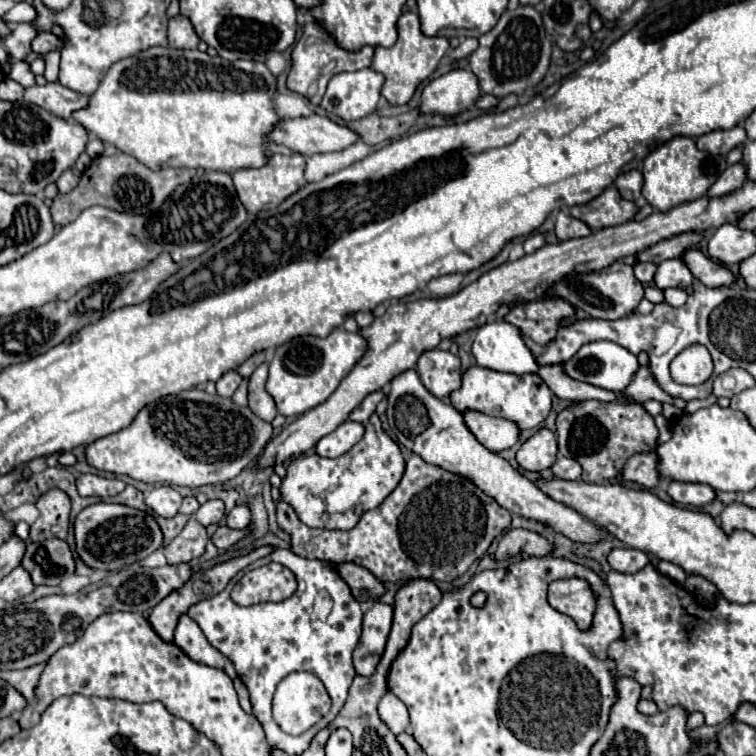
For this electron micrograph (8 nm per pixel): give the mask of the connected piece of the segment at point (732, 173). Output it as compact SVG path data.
M734 164L734 166L728 166L720 178L710 186L710 190L706 192L708 198L720 198L720 196L726 196L726 194L732 194L734 190L742 188L746 182L746 170L744 170L744 164Z

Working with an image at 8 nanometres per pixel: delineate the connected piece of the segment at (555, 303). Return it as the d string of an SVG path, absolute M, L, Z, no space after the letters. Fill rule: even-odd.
M544 298L536 302L520 302L504 316L506 322L516 326L524 336L530 336L540 346L554 340L556 328L572 320L574 306L560 298Z

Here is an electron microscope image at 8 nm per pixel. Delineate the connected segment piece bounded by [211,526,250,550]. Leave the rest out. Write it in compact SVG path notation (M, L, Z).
M219 526L216 532L212 535L211 540L218 549L227 550L232 544L236 544L240 538L244 538L250 530L232 530L228 526Z

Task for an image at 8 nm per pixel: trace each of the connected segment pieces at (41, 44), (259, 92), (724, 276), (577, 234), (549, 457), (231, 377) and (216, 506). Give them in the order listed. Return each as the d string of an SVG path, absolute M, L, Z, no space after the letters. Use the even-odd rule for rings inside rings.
M40 32L32 42L32 50L38 54L46 54L52 50L62 50L64 44L66 44L66 38L58 38L52 32Z
M148 48L138 52L132 58L124 58L120 62L116 62L104 76L104 80L100 82L98 90L90 96L88 106L80 108L76 112L72 112L72 118L82 124L88 132L96 134L102 142L108 142L112 146L116 146L120 152L134 156L136 160L140 160L142 164L146 164L152 170L162 170L162 168L204 168L206 172L210 170L222 170L222 172L236 172L240 168L260 168L268 162L268 150L264 146L264 142L268 142L266 134L276 126L276 120L280 120L272 108L272 92L276 90L276 78L270 74L270 70L266 68L266 64L256 62L256 60L236 60L236 62L228 62L220 56L208 56L206 52L200 50L174 50L174 48Z
M686 250L682 254L686 264L692 268L694 278L698 278L708 288L720 288L720 286L732 286L736 282L736 276L730 268L726 268L720 262L714 262L712 258L706 258L700 250Z
M562 212L558 214L558 220L556 220L558 240L572 240L572 238L582 238L582 236L590 236L590 234L592 234L592 230L582 220L576 220L570 214L562 214Z
M540 428L534 436L530 436L520 448L518 448L518 464L532 472L546 472L556 462L558 444L554 432L548 428Z
M230 370L230 372L226 372L218 382L216 382L216 388L218 388L218 394L220 396L232 396L234 394L234 390L238 388L238 384L242 382L242 378L240 378L240 374L236 372L236 370Z
M208 500L206 504L202 504L196 512L196 520L202 526L210 526L210 524L218 524L224 516L224 504L220 504L220 500Z

